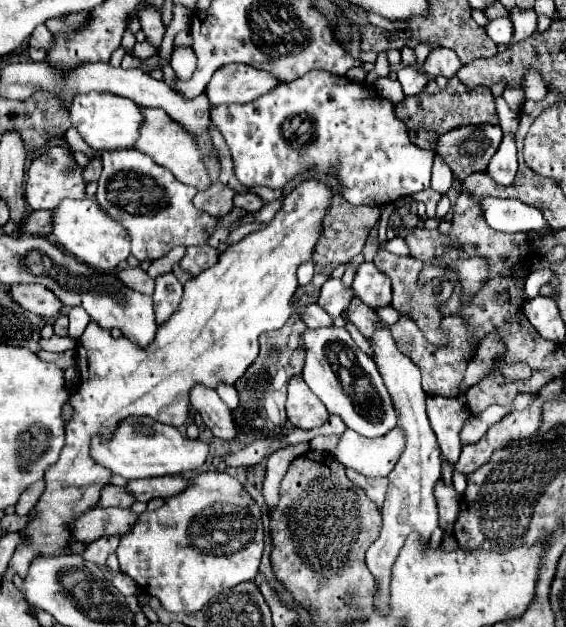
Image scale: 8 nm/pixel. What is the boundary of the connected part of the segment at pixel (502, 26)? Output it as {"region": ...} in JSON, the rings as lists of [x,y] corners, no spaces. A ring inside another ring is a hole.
{"region":[[[501,17],[501,19],[495,19],[487,25],[487,35],[489,39],[493,39],[497,45],[499,43],[509,43],[511,41],[511,29],[513,29],[513,23],[509,17]]]}

